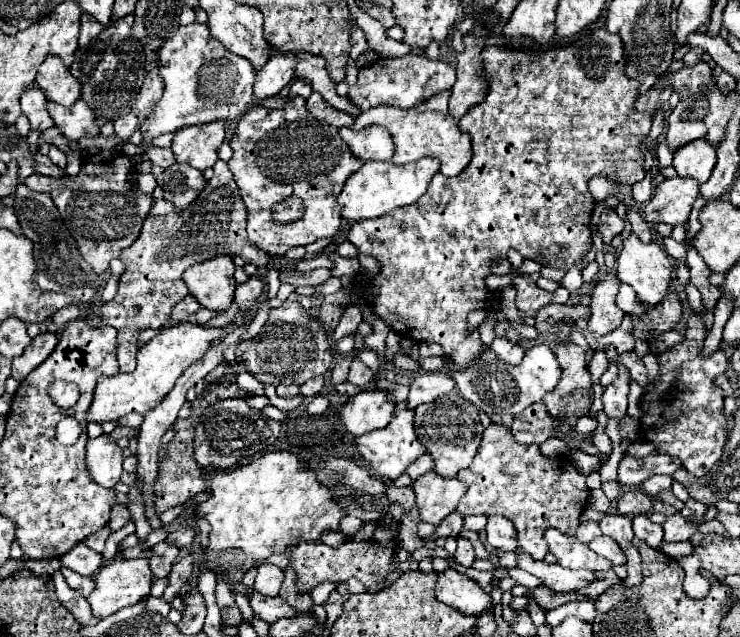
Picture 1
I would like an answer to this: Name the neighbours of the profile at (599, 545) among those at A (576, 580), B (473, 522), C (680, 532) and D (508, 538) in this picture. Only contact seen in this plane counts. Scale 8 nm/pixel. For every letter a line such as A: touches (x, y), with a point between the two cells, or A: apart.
A: apart
B: apart
C: apart
D: apart

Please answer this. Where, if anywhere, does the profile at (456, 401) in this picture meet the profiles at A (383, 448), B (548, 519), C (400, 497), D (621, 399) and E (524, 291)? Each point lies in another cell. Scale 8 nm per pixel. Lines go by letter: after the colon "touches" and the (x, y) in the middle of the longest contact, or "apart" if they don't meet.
A: touches (416, 434)
B: touches (475, 454)
C: apart
D: apart
E: apart

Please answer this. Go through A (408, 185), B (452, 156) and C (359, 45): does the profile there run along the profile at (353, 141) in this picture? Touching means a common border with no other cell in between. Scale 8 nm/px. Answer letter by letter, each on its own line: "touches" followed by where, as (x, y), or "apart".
A: touches (377, 160)
B: touches (385, 128)
C: apart

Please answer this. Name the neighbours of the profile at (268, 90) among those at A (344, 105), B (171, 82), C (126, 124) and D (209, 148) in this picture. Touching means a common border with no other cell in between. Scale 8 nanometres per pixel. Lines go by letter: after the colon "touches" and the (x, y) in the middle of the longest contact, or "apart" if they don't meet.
A: touches (296, 64)
B: touches (253, 85)
C: apart
D: apart

